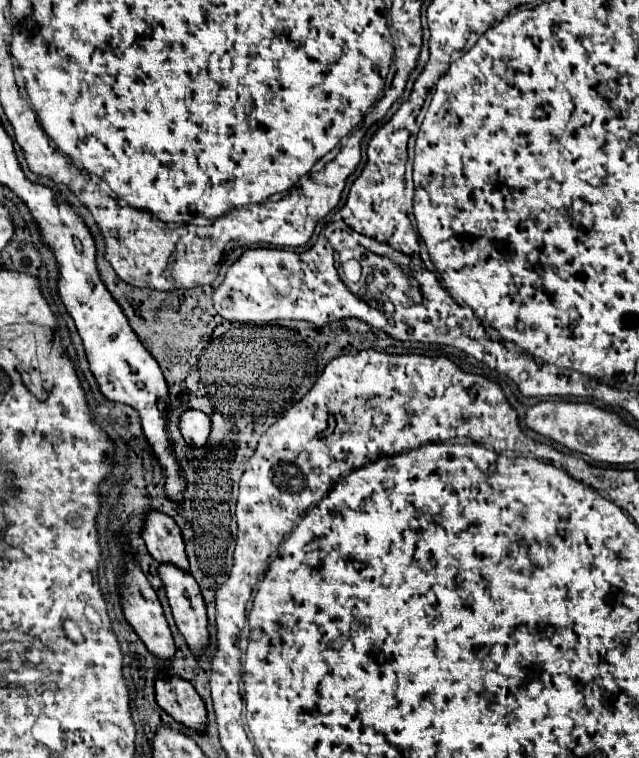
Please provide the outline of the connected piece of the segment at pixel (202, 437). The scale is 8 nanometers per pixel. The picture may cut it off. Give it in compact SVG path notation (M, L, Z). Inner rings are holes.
M187 410L181 416L179 428L189 446L195 446L195 448L207 446L209 434L211 434L211 420L207 414L199 410Z

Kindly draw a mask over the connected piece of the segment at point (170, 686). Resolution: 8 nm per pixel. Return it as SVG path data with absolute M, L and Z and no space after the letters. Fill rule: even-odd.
M159 676L155 682L157 704L179 724L203 734L207 730L205 702L197 690L179 676Z

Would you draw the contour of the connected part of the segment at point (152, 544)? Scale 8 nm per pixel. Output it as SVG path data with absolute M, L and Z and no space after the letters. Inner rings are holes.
M151 512L143 528L143 540L149 554L159 564L171 562L173 566L179 566L181 570L189 570L185 542L181 538L179 526L175 524L171 516L165 516L161 512Z

